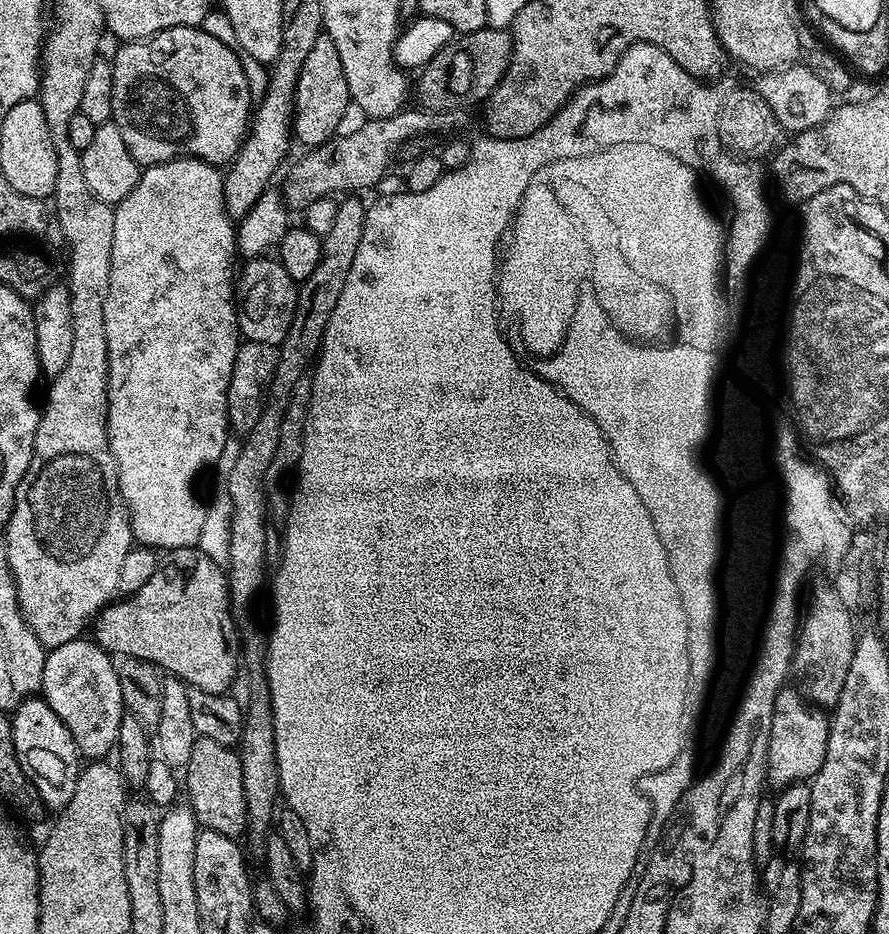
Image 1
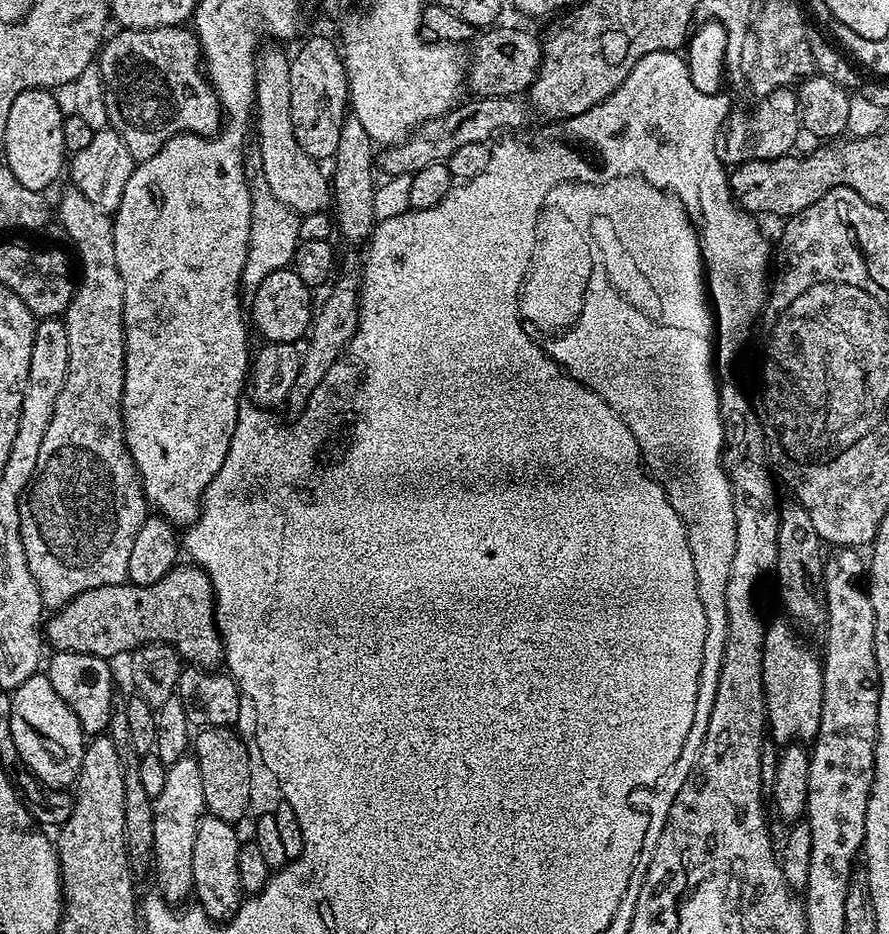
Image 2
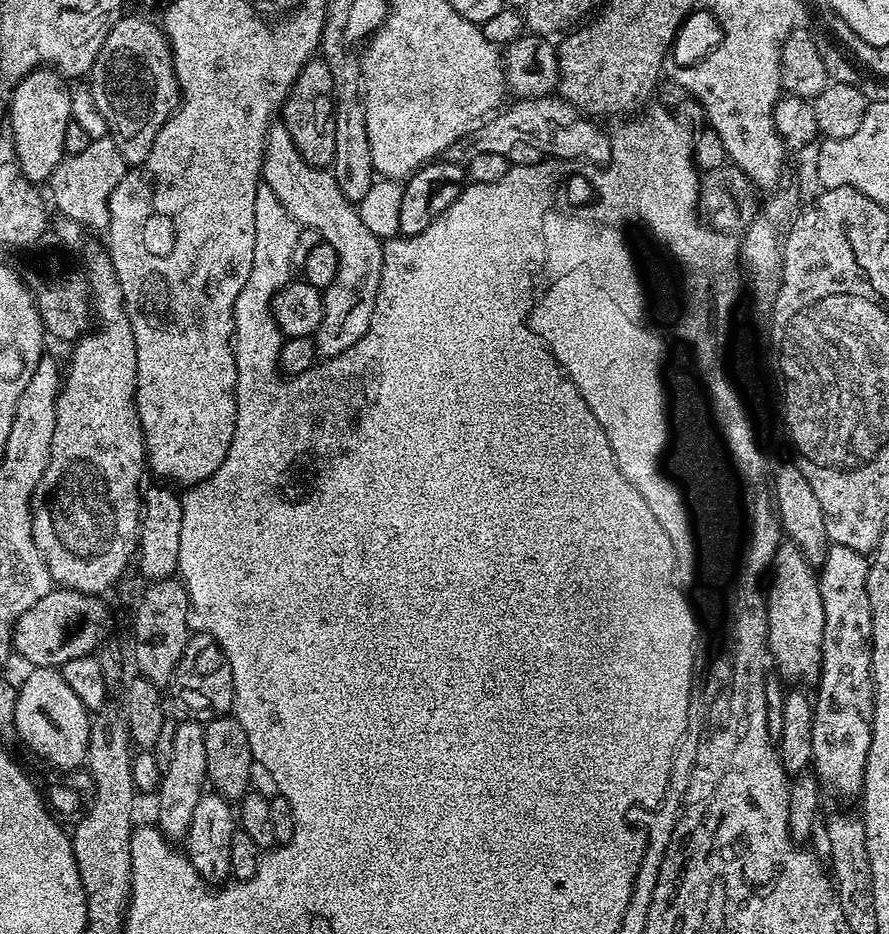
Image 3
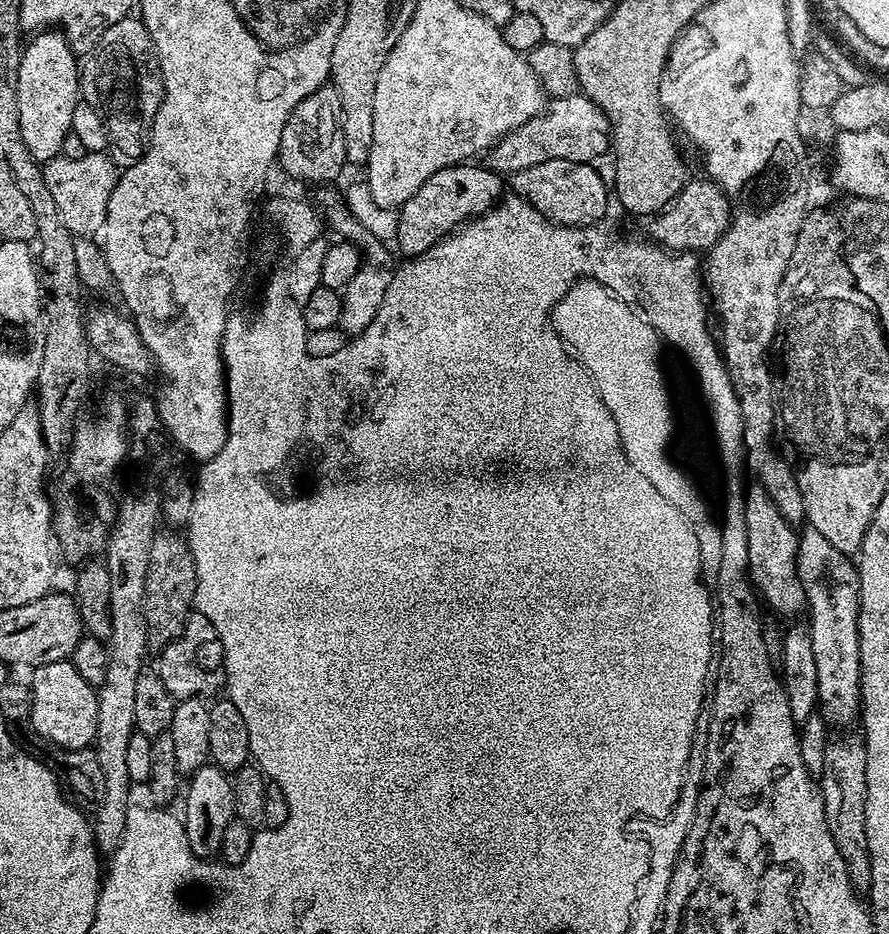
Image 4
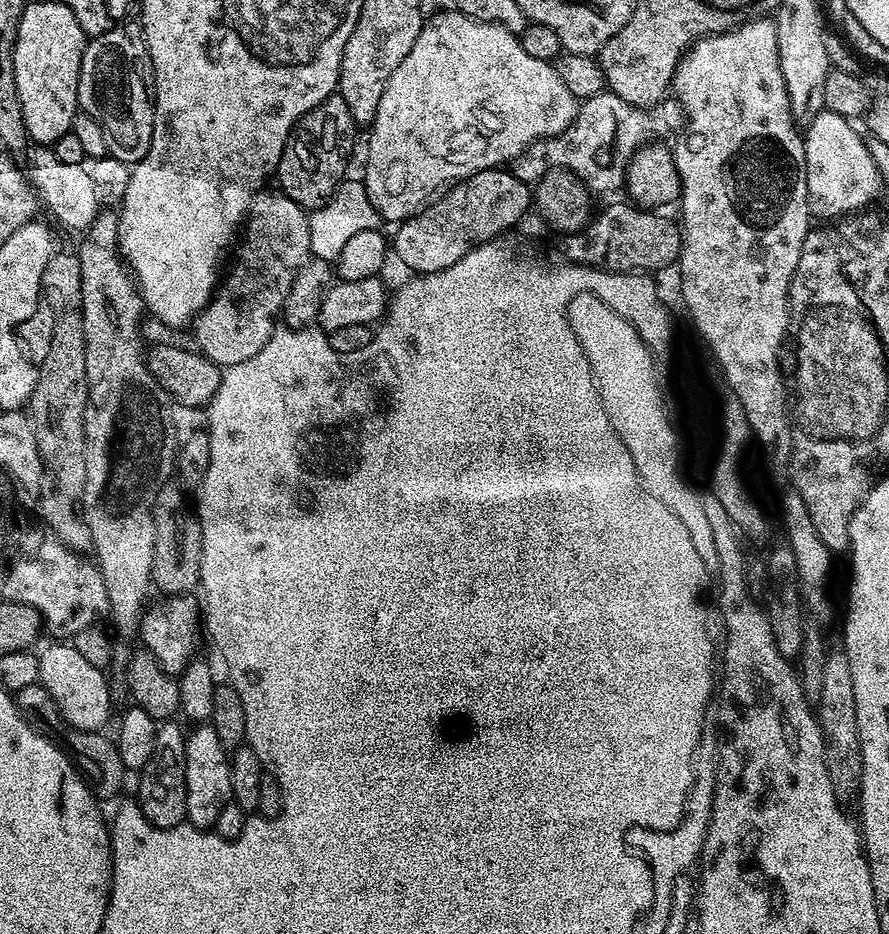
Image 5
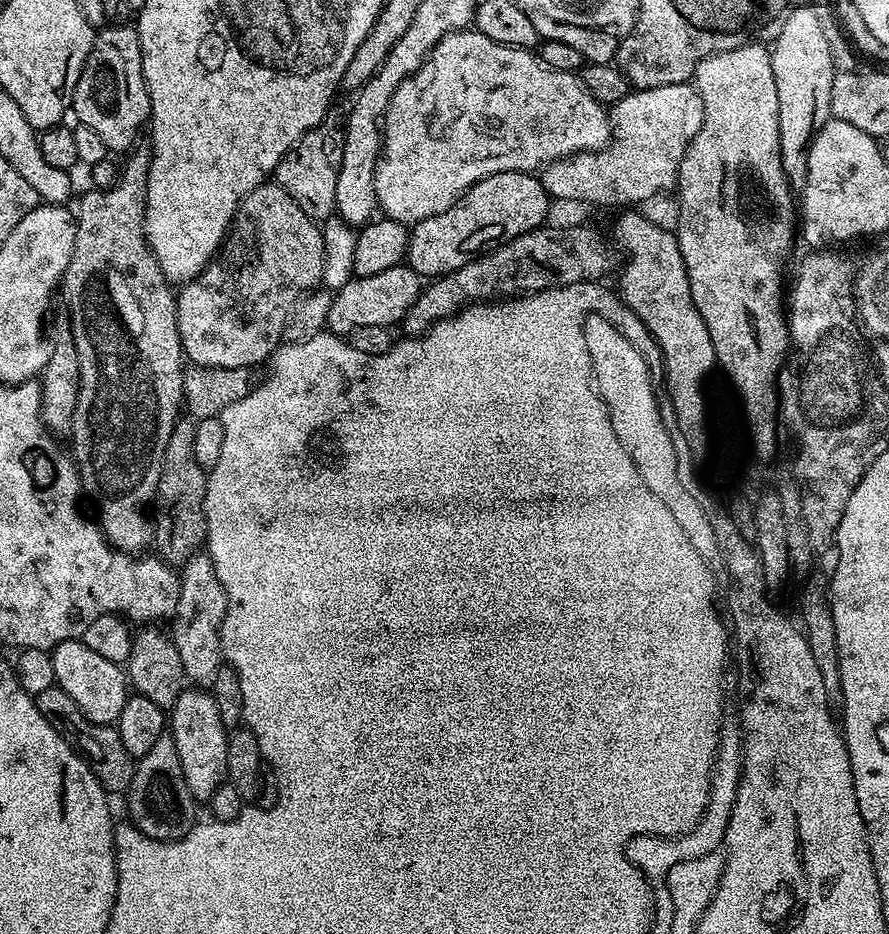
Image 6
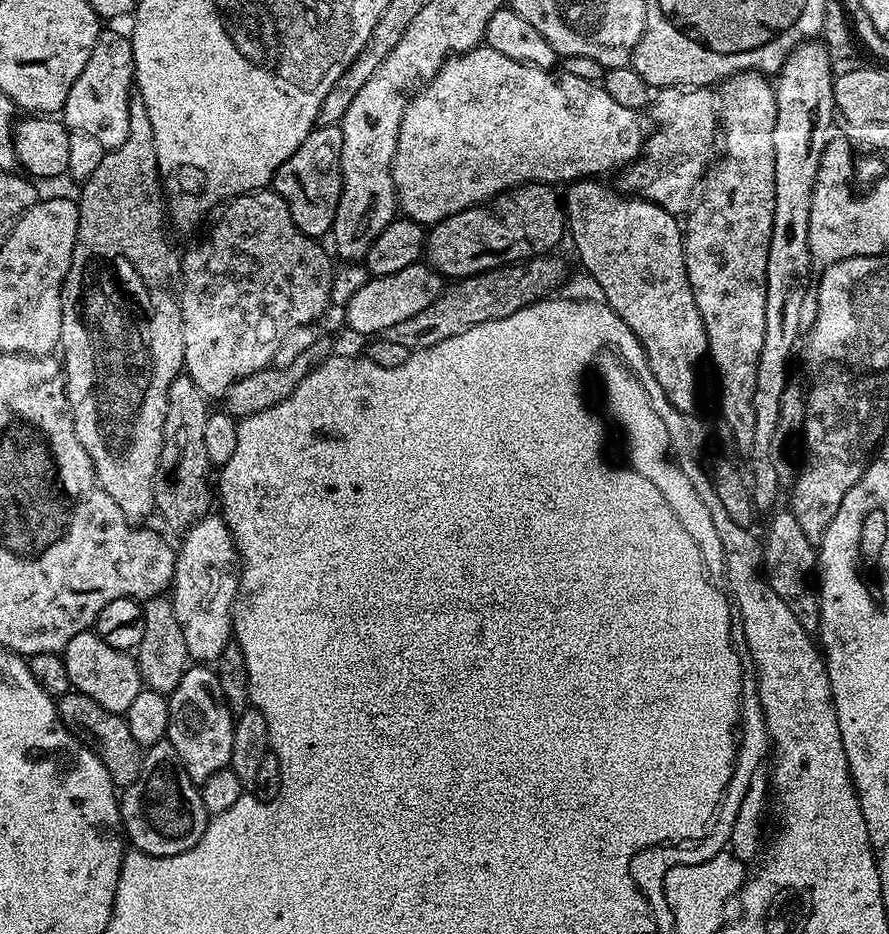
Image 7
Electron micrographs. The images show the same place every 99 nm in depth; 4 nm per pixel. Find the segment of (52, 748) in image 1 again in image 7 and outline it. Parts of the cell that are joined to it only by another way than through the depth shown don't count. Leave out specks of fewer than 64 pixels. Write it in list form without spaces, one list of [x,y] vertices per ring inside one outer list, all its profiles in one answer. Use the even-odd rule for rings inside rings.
[[[95,631],[74,634],[74,638],[70,638],[70,642],[64,647],[62,655],[73,689],[86,694],[86,698],[94,698],[98,706],[122,714],[128,709],[130,702],[138,698],[142,681],[135,655],[114,650],[114,646],[106,646],[106,642],[102,642]]]

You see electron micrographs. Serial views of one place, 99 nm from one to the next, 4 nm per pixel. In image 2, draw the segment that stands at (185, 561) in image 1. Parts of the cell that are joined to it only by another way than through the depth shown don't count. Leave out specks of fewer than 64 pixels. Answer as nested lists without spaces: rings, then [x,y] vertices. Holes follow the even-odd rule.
[[[183,563],[171,568],[162,579],[152,585],[129,582],[107,584],[78,594],[69,604],[55,609],[54,614],[47,617],[46,640],[47,643],[49,640],[53,644],[51,647],[58,652],[77,652],[105,658],[120,655],[123,657],[133,648],[140,648],[143,644],[171,644],[180,655],[181,661],[209,670],[215,669],[224,658],[224,641],[220,638],[214,615],[212,580],[202,569],[191,568]]]

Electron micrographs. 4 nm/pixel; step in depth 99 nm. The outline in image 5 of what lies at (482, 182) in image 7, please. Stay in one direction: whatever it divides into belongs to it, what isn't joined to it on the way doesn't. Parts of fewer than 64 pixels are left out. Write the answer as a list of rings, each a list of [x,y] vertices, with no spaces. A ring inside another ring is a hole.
[[[455,10],[440,12],[433,20],[431,17],[425,23],[424,29],[418,34],[418,42],[414,42],[414,46],[410,46],[410,54],[406,54],[406,58],[402,58],[402,66],[398,66],[398,70],[394,70],[394,74],[390,74],[390,82],[386,82],[386,90],[382,90],[382,102],[378,102],[376,120],[370,126],[369,132],[372,133],[368,136],[368,169],[362,174],[362,181],[368,190],[370,202],[373,203],[374,210],[380,215],[381,221],[403,222],[409,220],[441,190],[487,168],[499,168],[507,165],[517,156],[521,156],[534,142],[562,134],[562,130],[566,130],[566,126],[570,126],[578,107],[576,96],[570,94],[566,82],[562,82],[555,67],[551,63],[547,64],[542,57],[527,52],[520,45],[520,39],[521,37],[517,33],[506,30],[502,26],[475,20]]]

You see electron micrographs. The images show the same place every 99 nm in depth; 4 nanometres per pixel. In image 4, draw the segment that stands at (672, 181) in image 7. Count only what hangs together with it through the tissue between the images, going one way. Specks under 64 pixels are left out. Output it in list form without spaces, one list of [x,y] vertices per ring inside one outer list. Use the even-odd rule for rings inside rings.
[[[577,94],[553,99],[530,122],[507,132],[487,153],[493,172],[513,174],[528,166],[551,159],[570,159],[578,163],[596,162],[610,148],[610,129],[606,114],[589,96]]]

